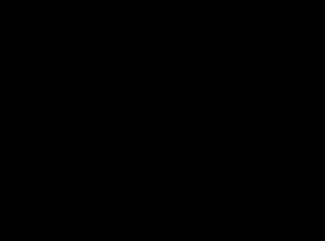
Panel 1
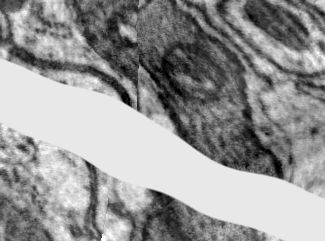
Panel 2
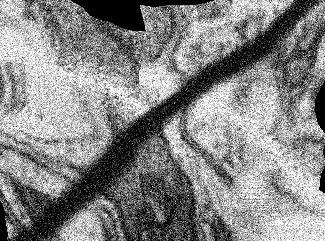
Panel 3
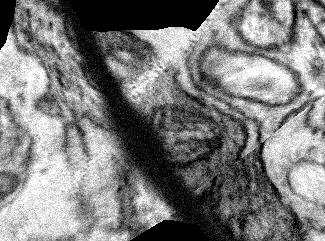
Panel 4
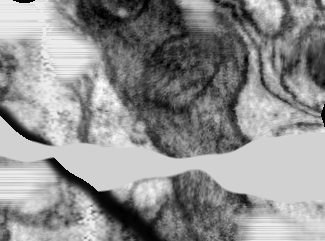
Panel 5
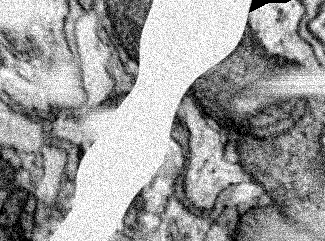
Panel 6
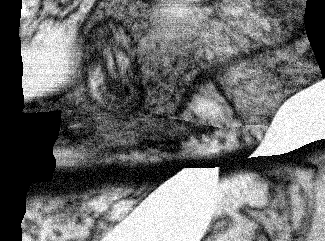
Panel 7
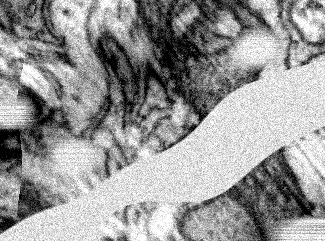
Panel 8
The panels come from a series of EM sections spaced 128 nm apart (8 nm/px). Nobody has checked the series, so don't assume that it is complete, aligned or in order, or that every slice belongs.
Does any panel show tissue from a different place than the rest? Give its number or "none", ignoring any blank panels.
none

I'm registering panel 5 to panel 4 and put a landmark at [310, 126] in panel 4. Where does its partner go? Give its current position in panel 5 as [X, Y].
[261, 93]

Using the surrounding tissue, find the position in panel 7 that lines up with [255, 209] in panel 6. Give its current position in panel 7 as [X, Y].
[233, 113]

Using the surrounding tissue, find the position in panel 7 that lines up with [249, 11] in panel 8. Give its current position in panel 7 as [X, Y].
[79, 15]

